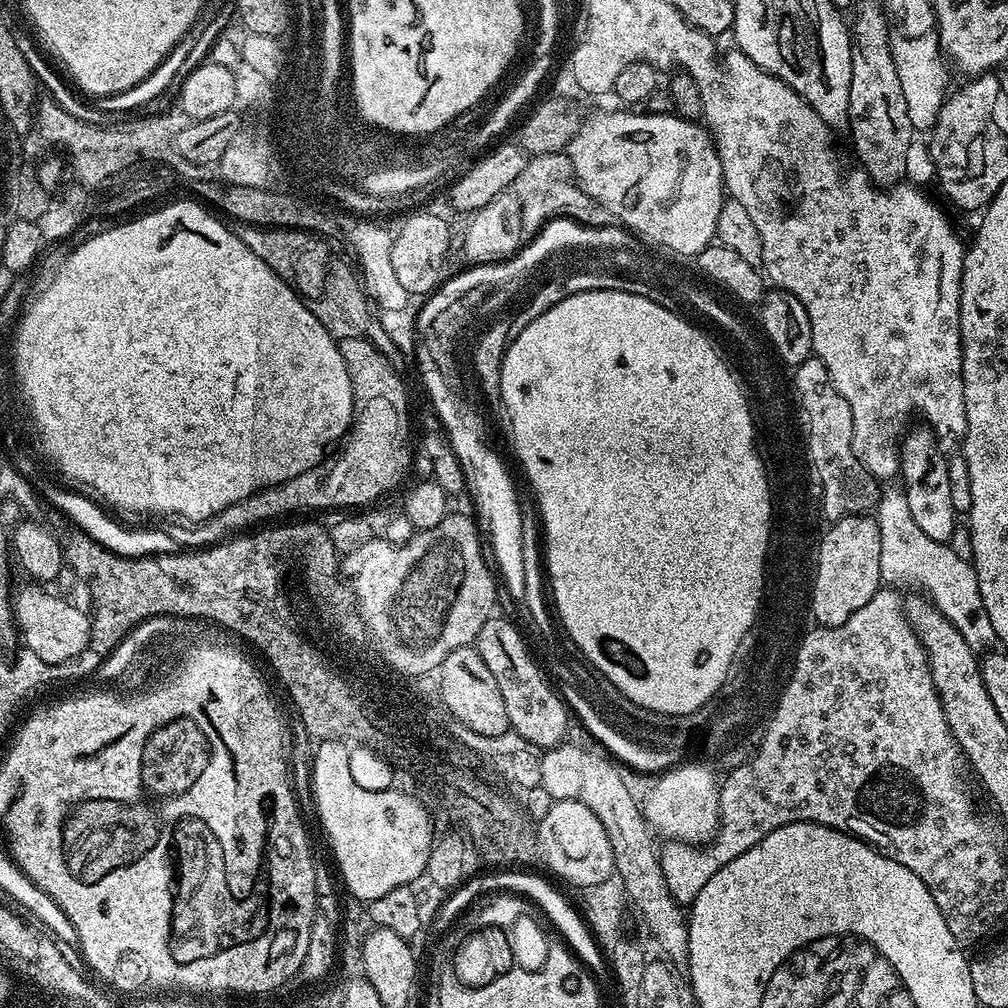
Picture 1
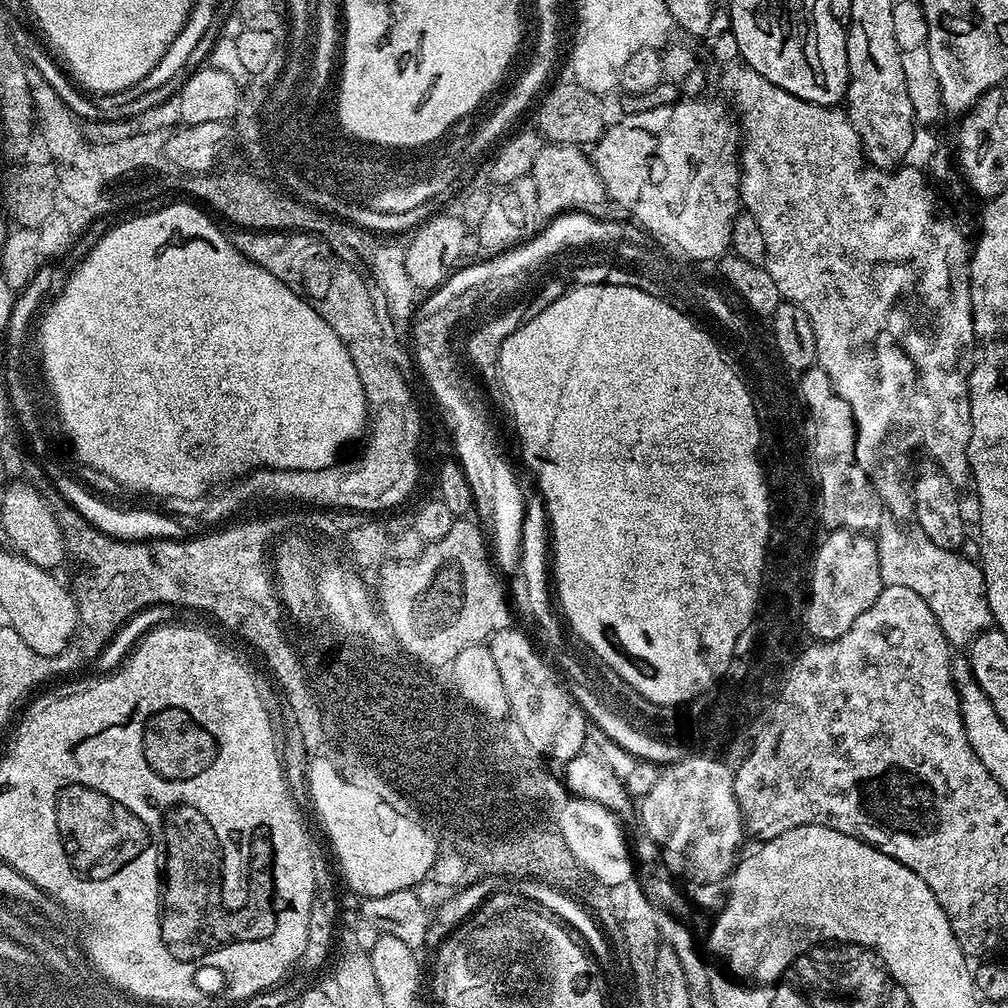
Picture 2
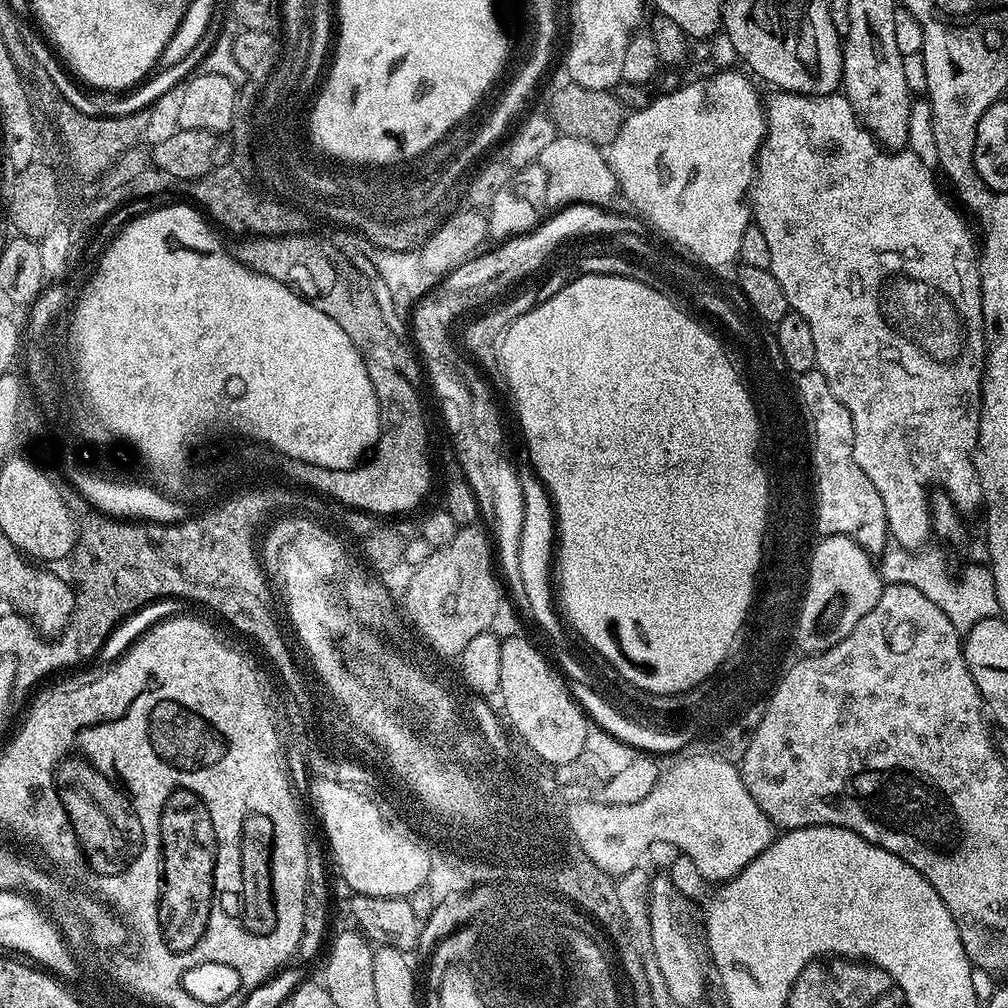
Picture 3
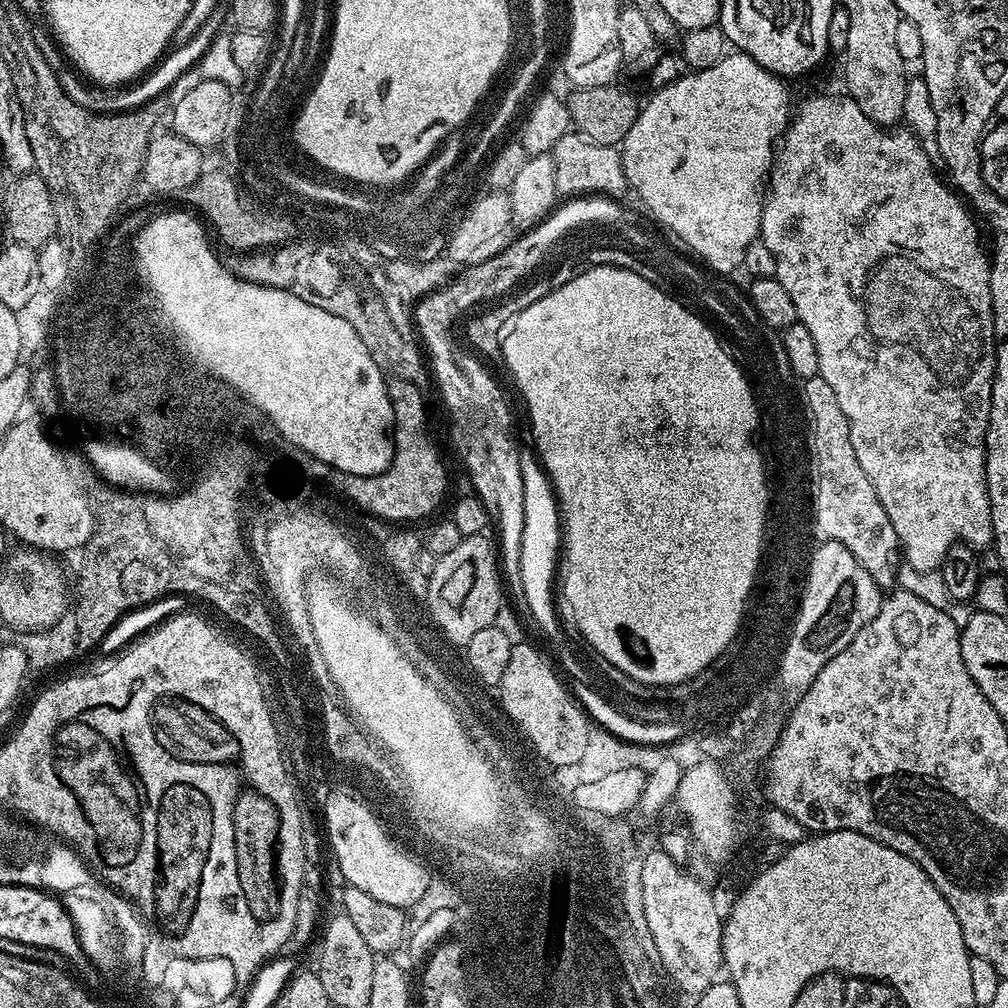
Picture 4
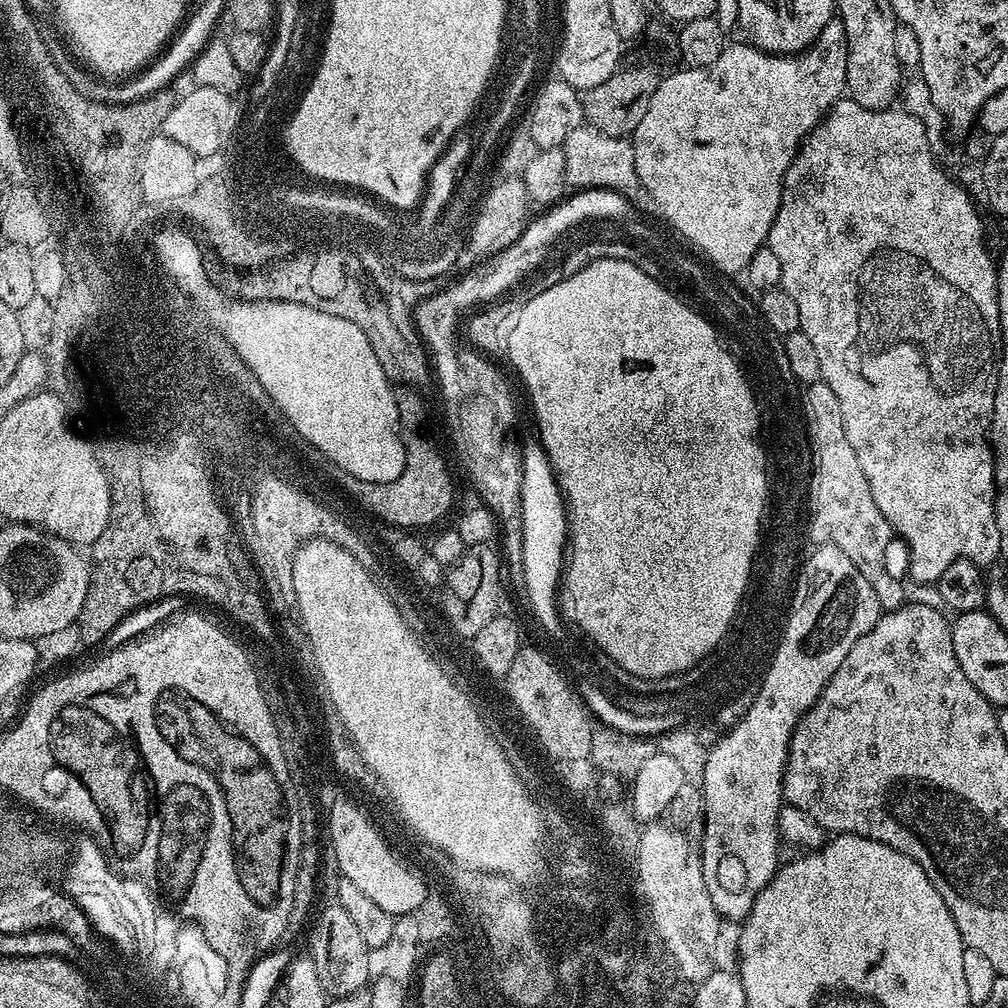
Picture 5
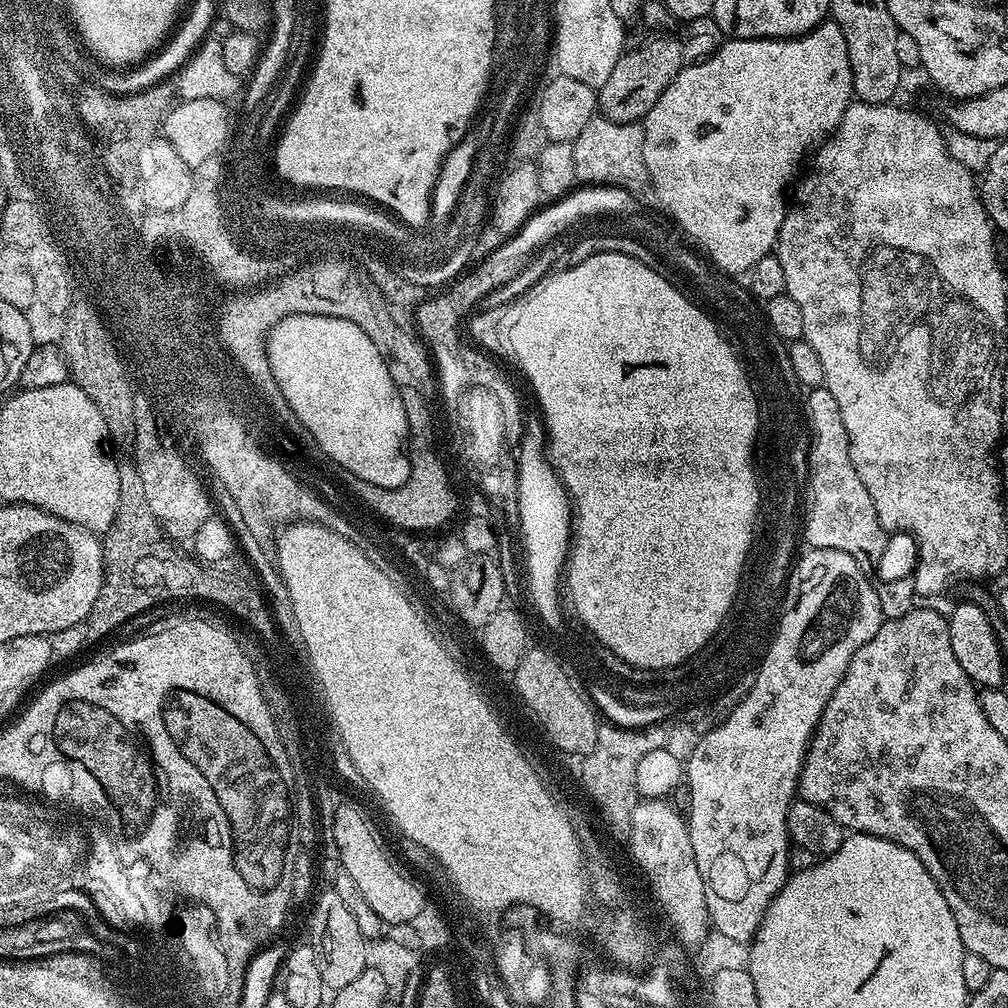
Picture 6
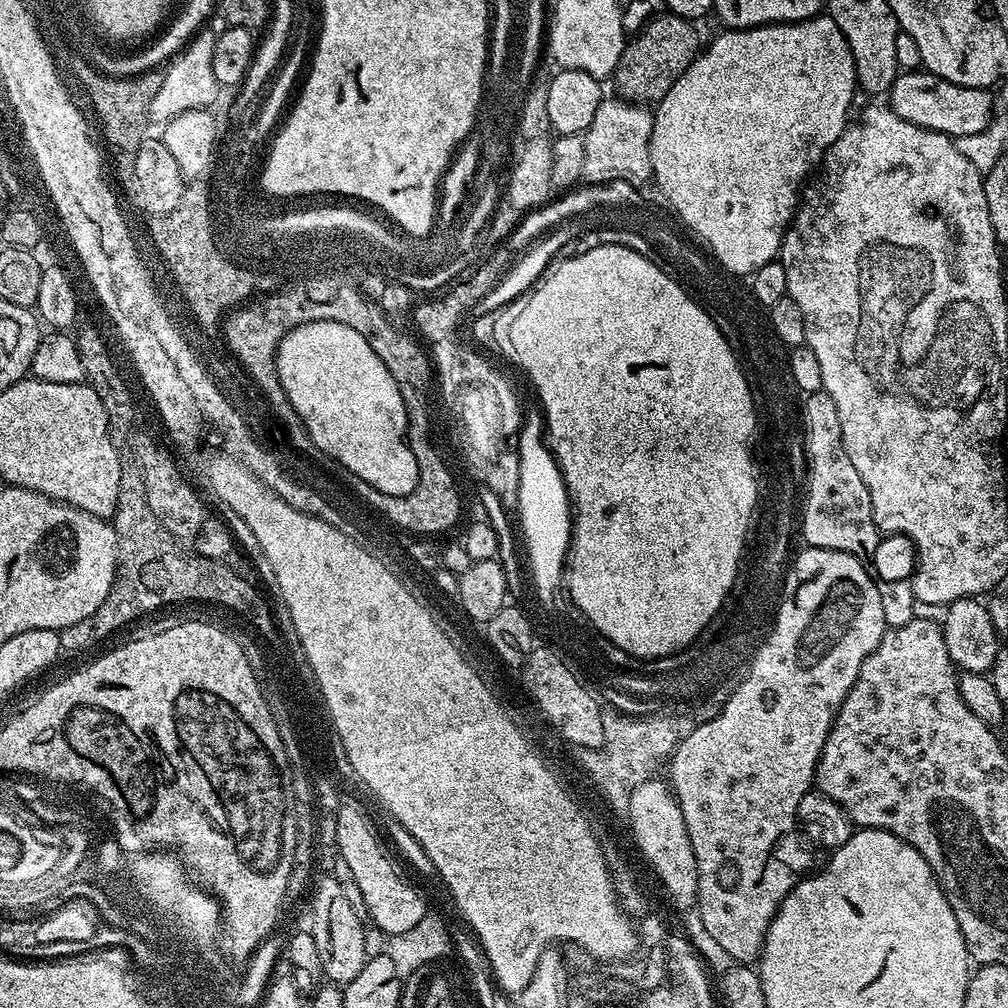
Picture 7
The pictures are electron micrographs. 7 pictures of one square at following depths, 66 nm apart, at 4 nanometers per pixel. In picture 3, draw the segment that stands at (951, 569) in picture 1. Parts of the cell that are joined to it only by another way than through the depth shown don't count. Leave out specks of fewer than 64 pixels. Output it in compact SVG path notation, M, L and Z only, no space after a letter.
M899 546L887 549L878 562L878 571L881 579L889 584L904 584L914 586L925 594L926 598L938 606L956 631L966 634L980 621L988 617L999 615L1000 607L997 600L997 587L994 586L994 578L991 567L970 566L964 574L964 582L954 582L951 574L947 571L948 566L943 556L924 548L915 552L909 552Z

